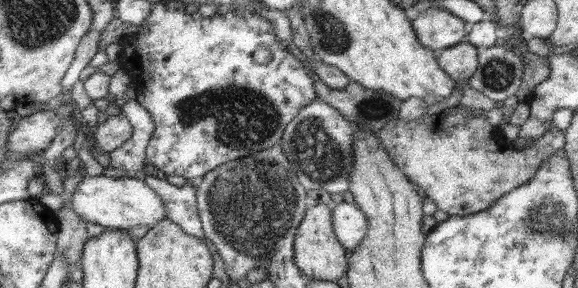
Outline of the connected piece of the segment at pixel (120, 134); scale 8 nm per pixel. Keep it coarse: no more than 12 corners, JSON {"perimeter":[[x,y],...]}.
{"perimeter":[[119,112],[98,122],[97,148],[120,149],[133,136],[133,126]]}

